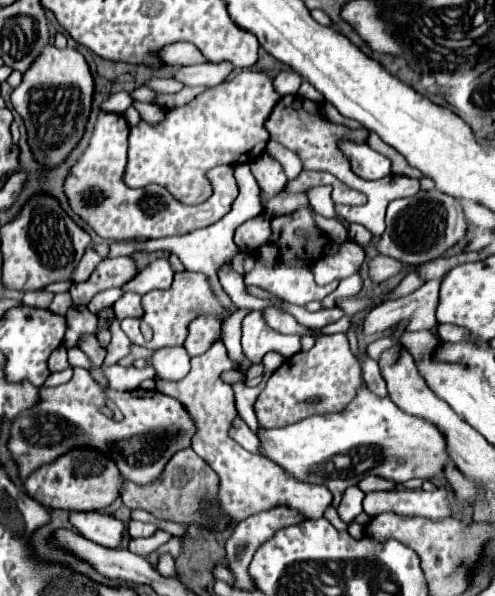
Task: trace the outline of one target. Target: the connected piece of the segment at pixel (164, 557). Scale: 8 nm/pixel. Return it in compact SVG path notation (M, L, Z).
M159 554L157 566L161 566L163 576L175 576L175 564L173 564L173 558L169 554Z

